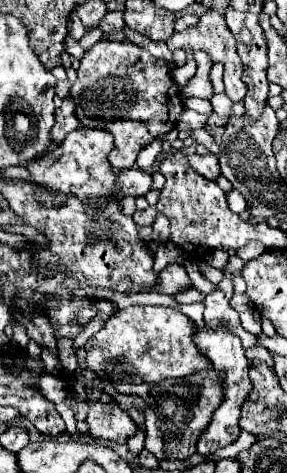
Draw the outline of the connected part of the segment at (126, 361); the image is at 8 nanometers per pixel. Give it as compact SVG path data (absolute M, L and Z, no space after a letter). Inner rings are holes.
M127 307L117 311L105 327L87 341L87 367L97 375L101 371L121 383L163 383L167 379L183 379L197 371L211 367L209 359L197 351L193 335L197 333L193 321L171 307ZM117 365L127 371L117 371Z

